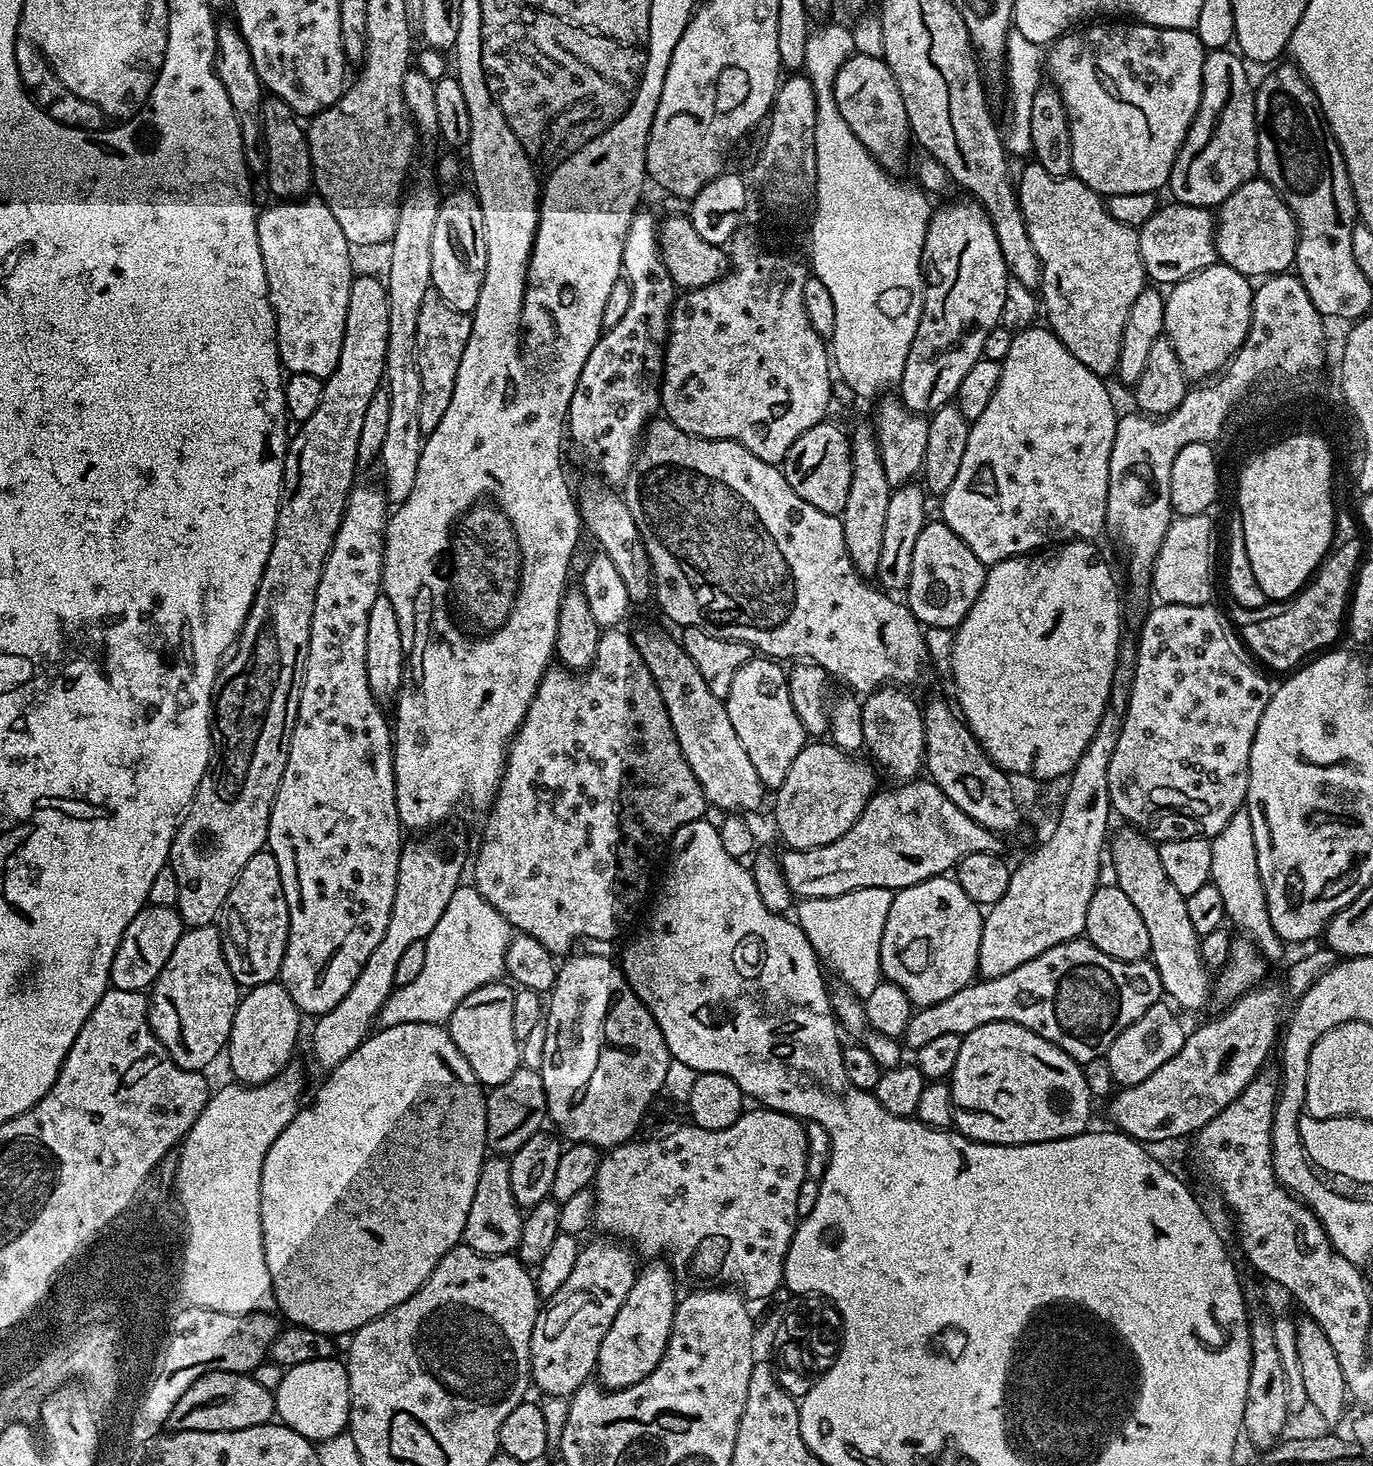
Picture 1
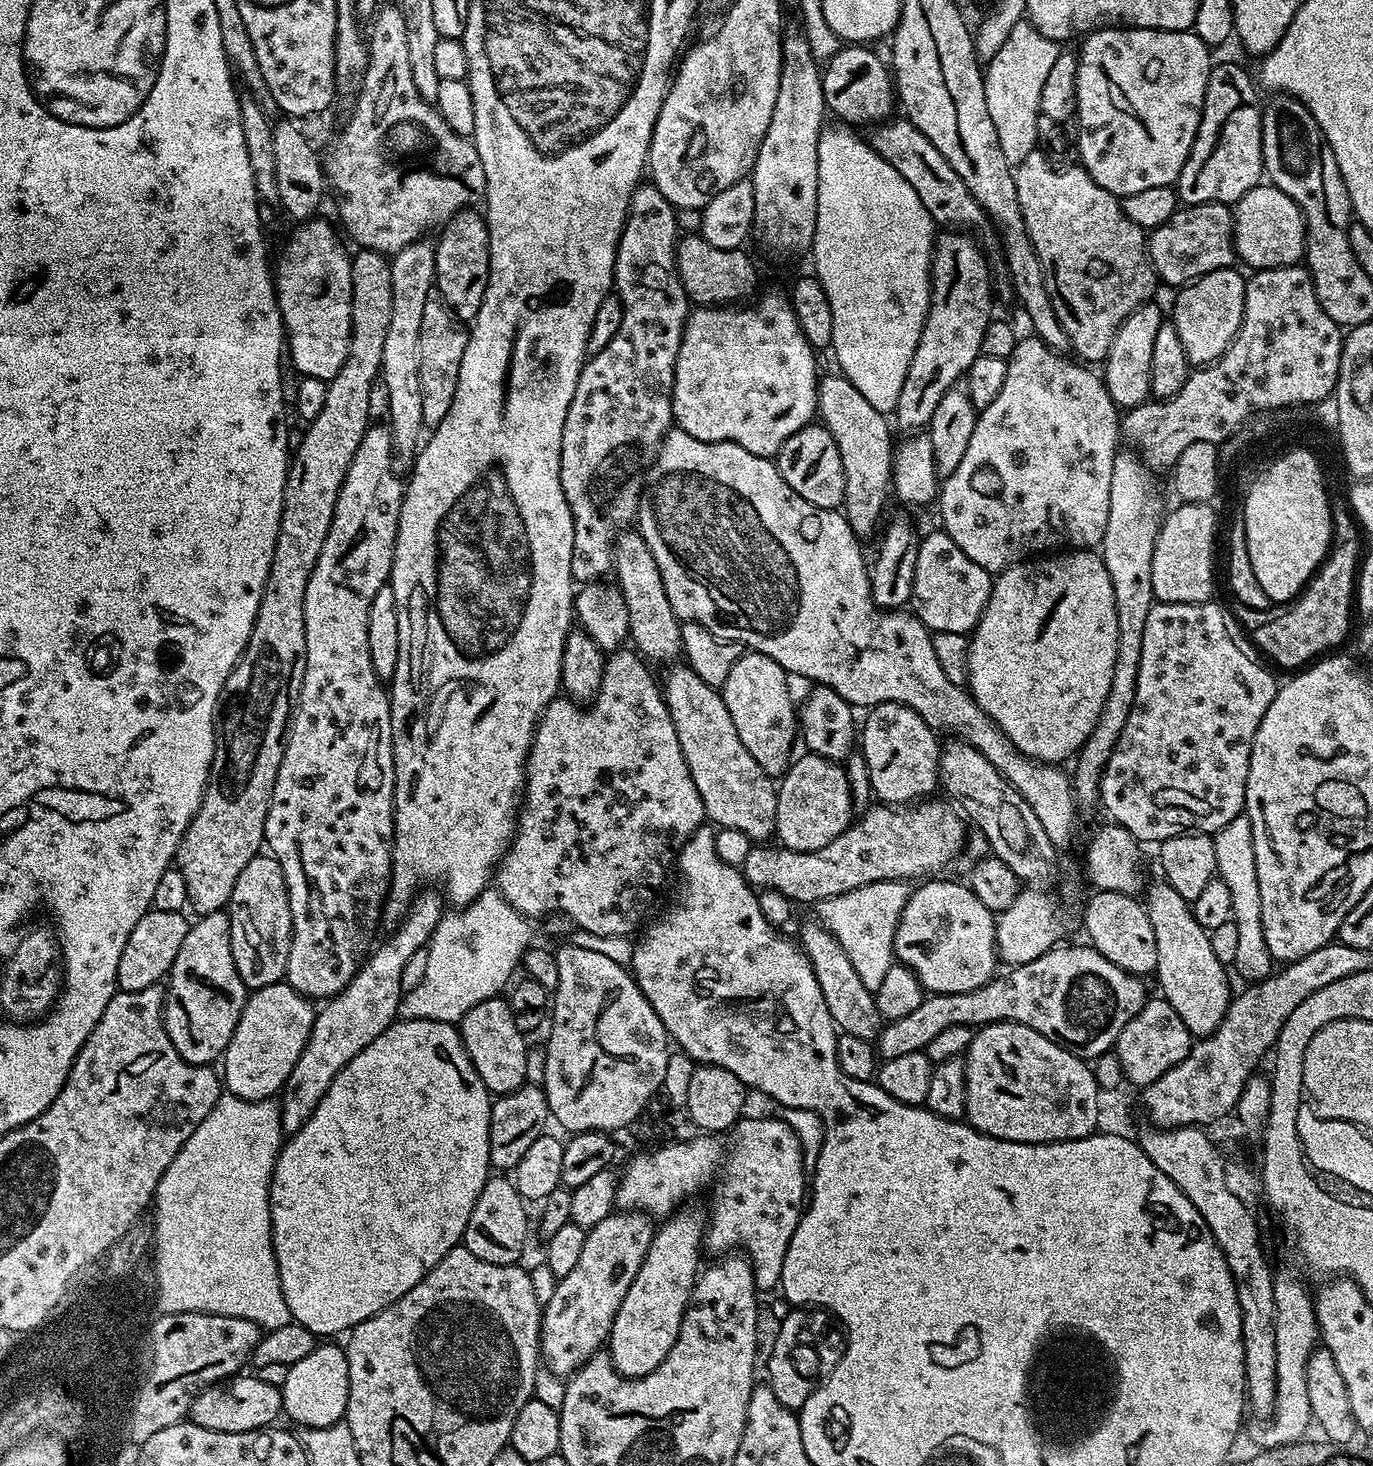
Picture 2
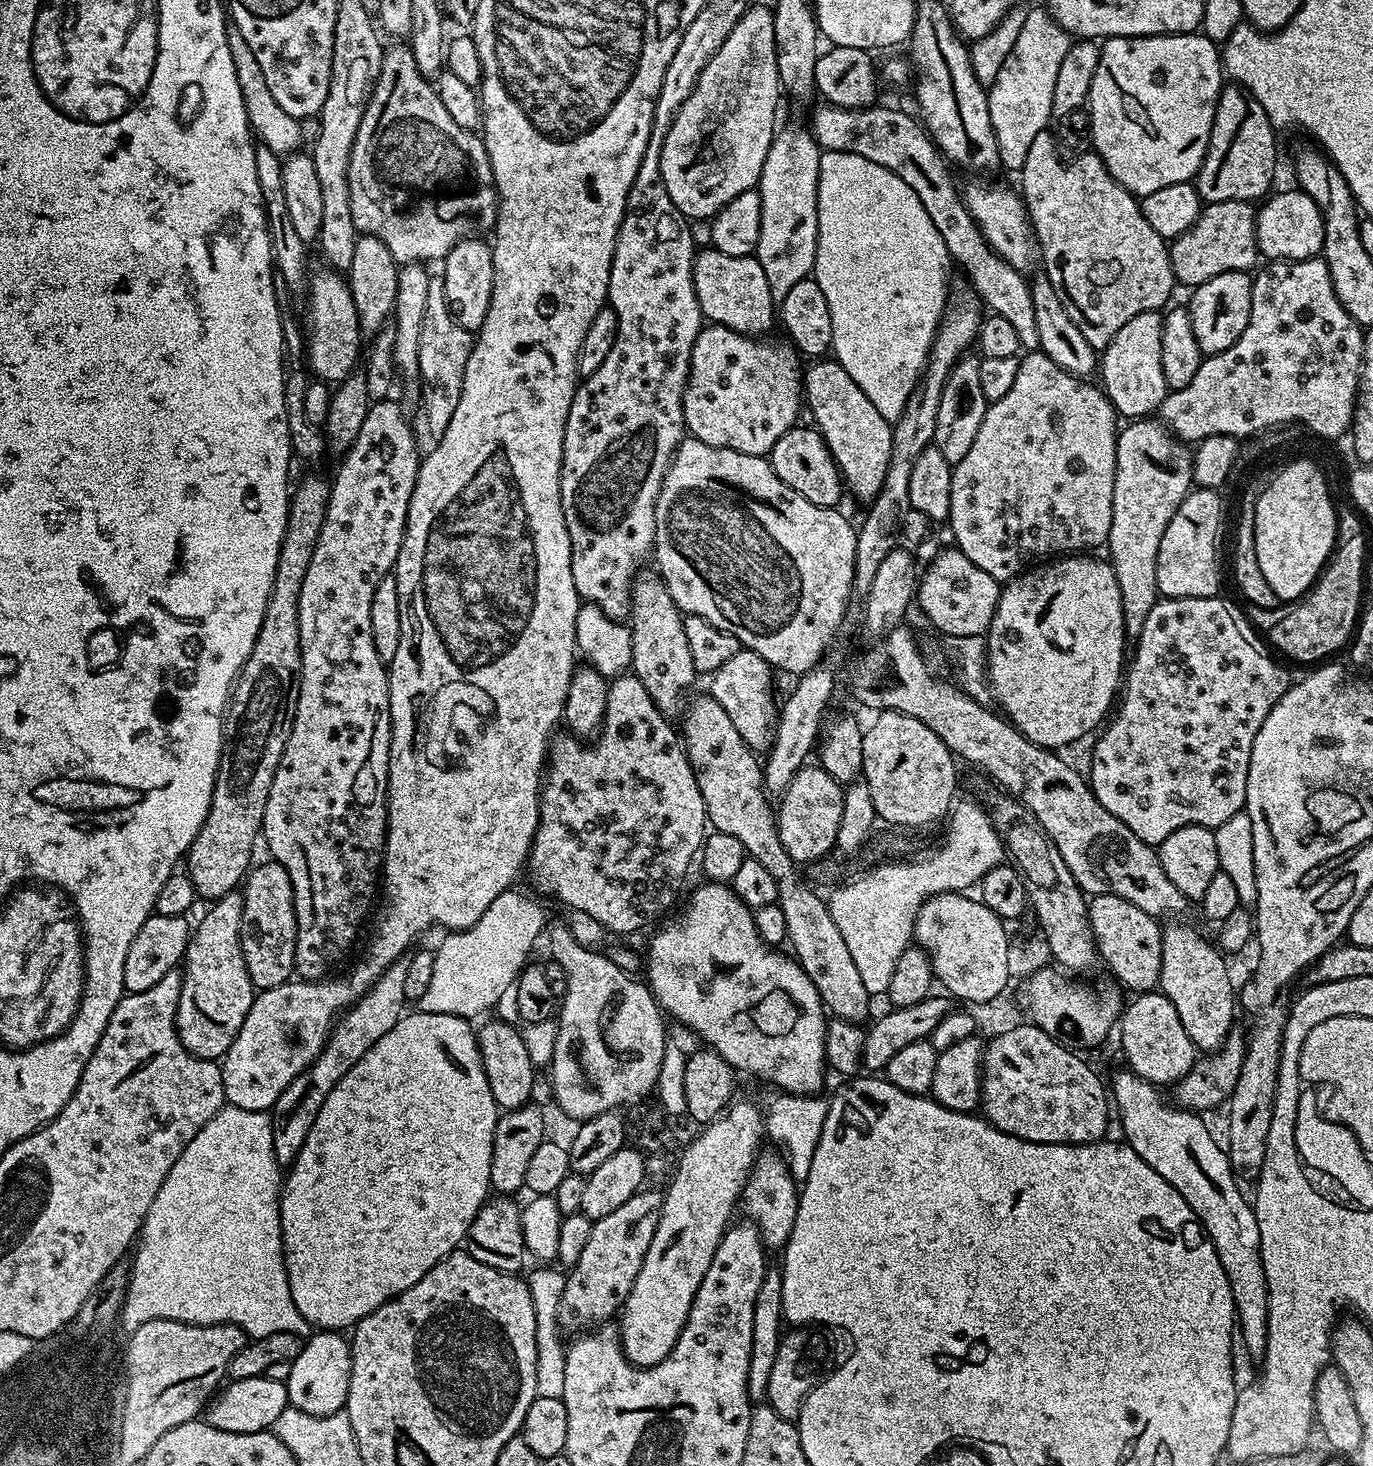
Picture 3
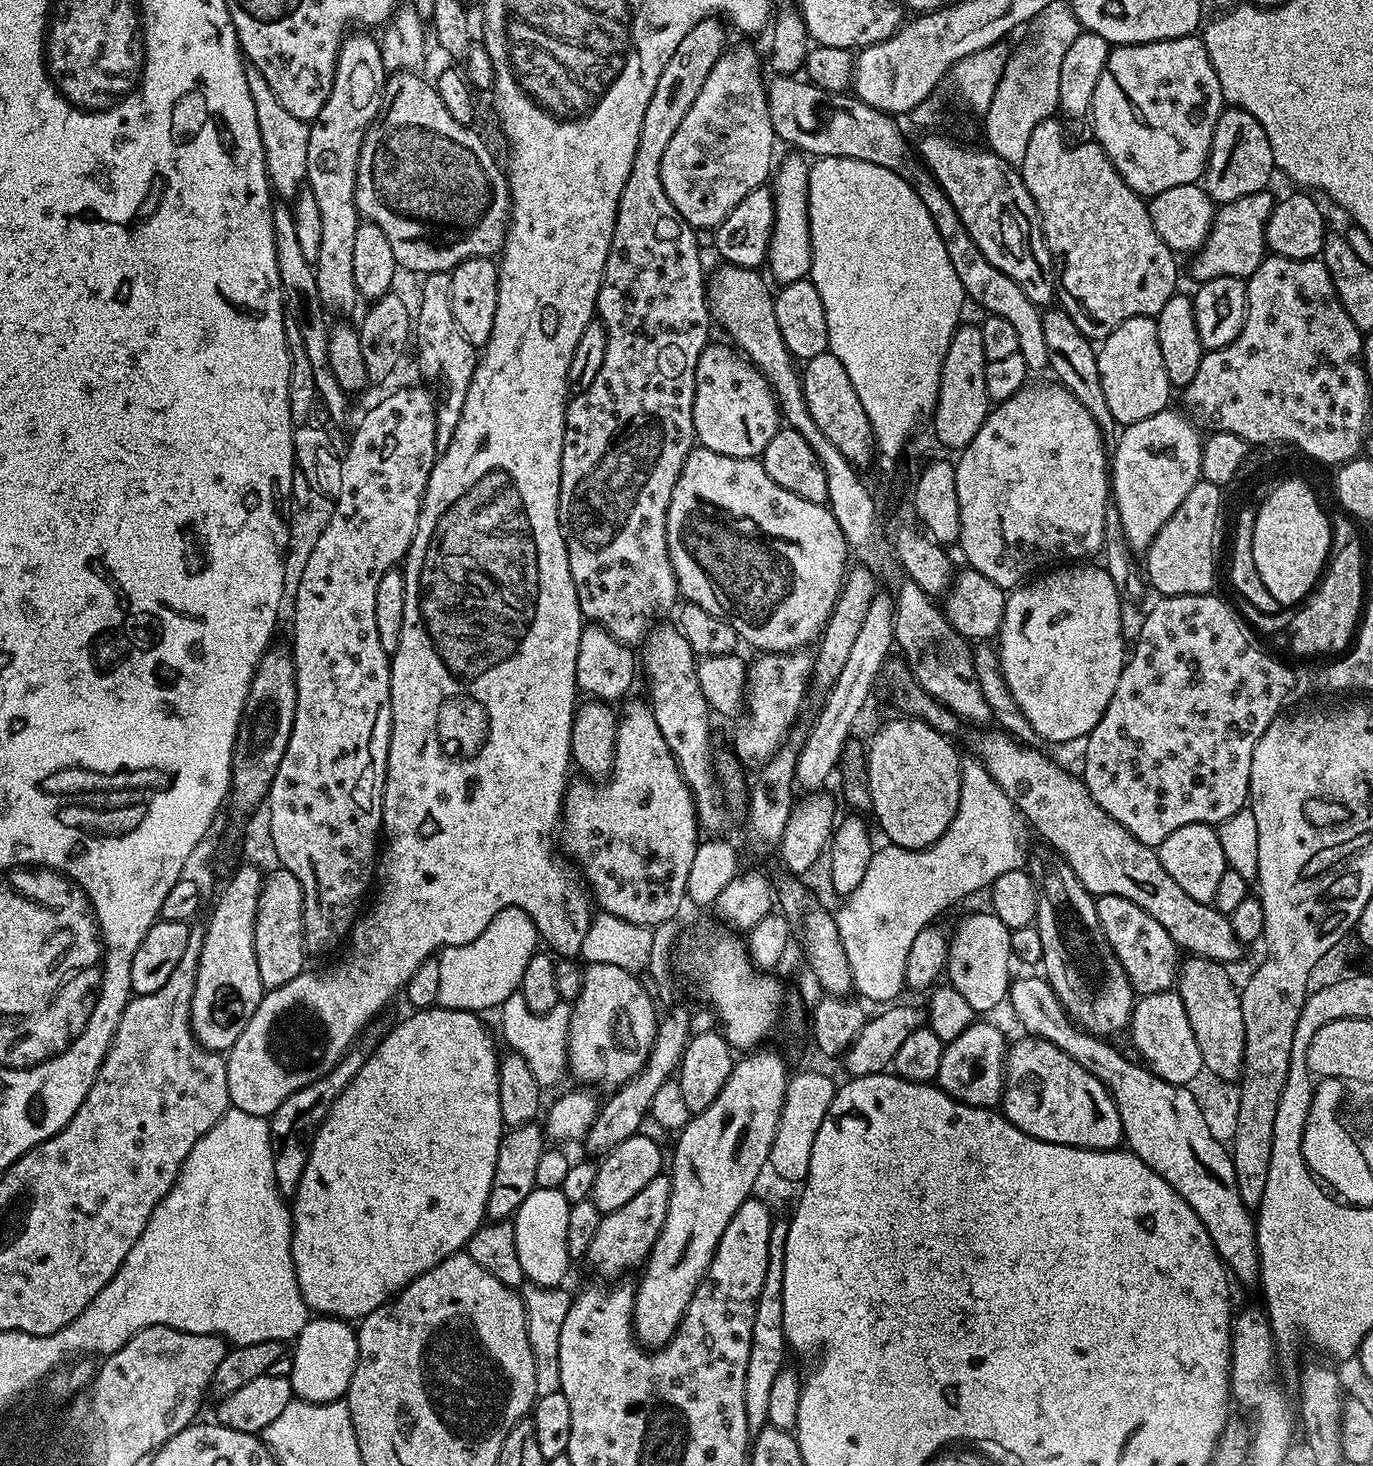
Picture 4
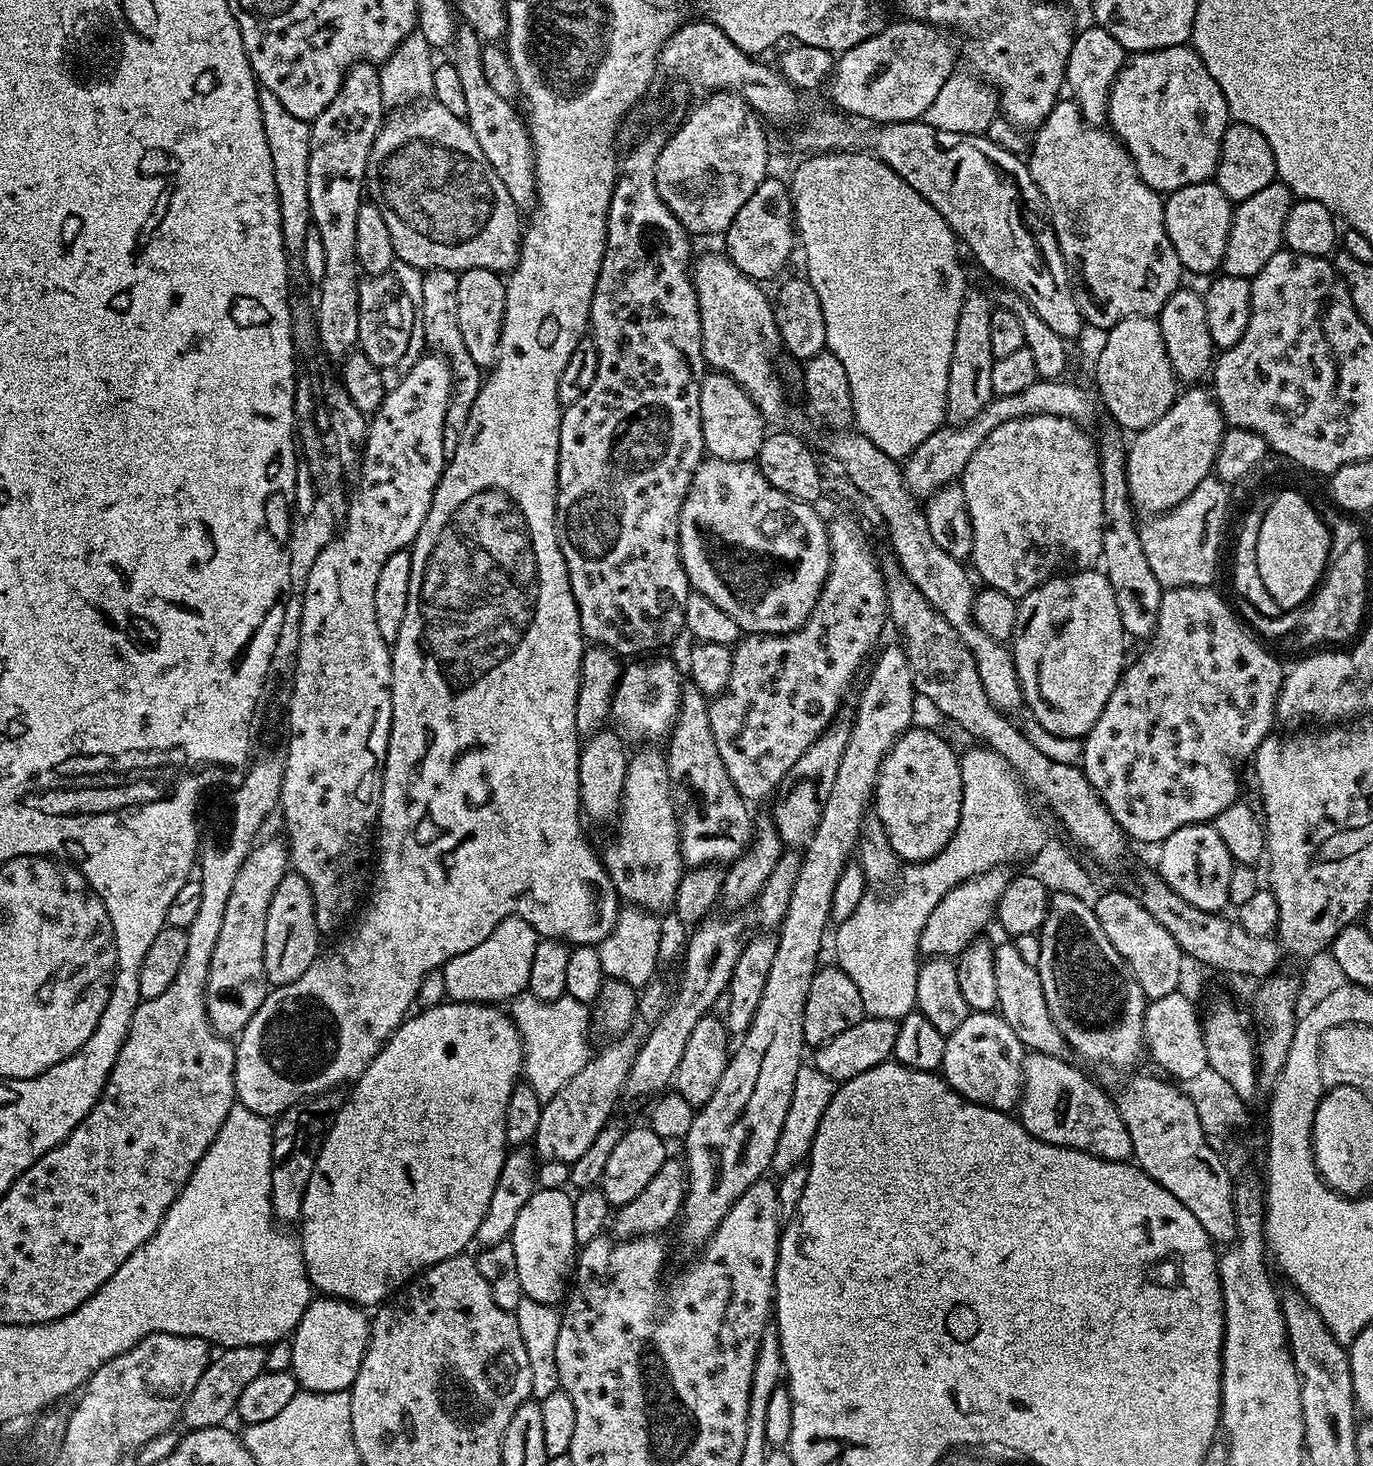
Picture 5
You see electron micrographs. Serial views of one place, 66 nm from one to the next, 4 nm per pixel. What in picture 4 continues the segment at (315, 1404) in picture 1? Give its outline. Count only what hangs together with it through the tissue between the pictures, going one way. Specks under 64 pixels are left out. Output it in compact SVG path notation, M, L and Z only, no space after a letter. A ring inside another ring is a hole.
M317 1315L309 1319L308 1324L301 1330L294 1341L296 1352L291 1353L292 1357L292 1390L297 1400L325 1404L331 1400L338 1400L348 1395L348 1387L352 1381L352 1375L358 1362L358 1338L356 1328L349 1321L339 1319L335 1316Z

